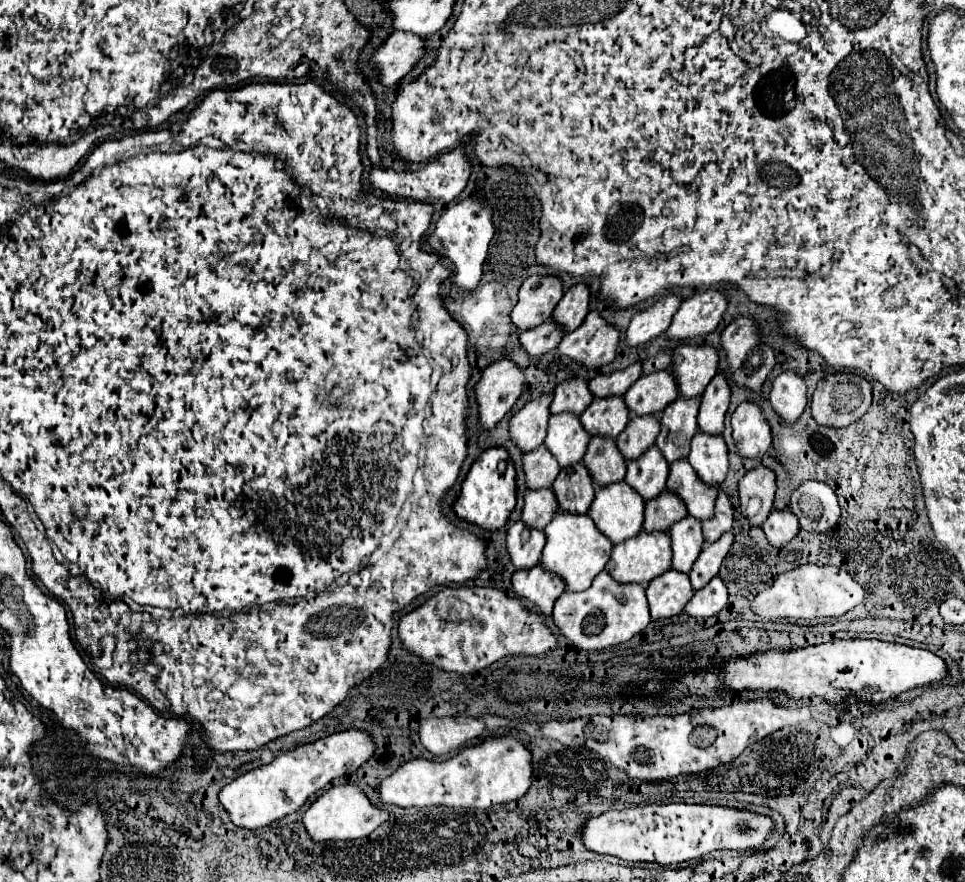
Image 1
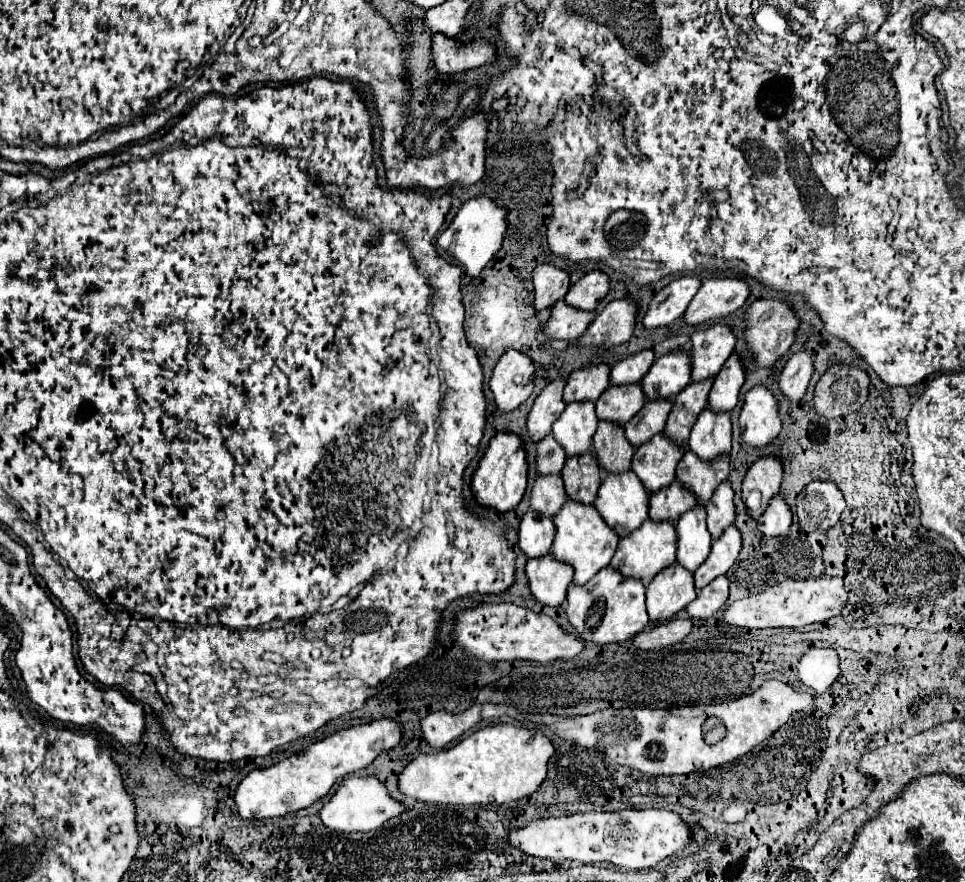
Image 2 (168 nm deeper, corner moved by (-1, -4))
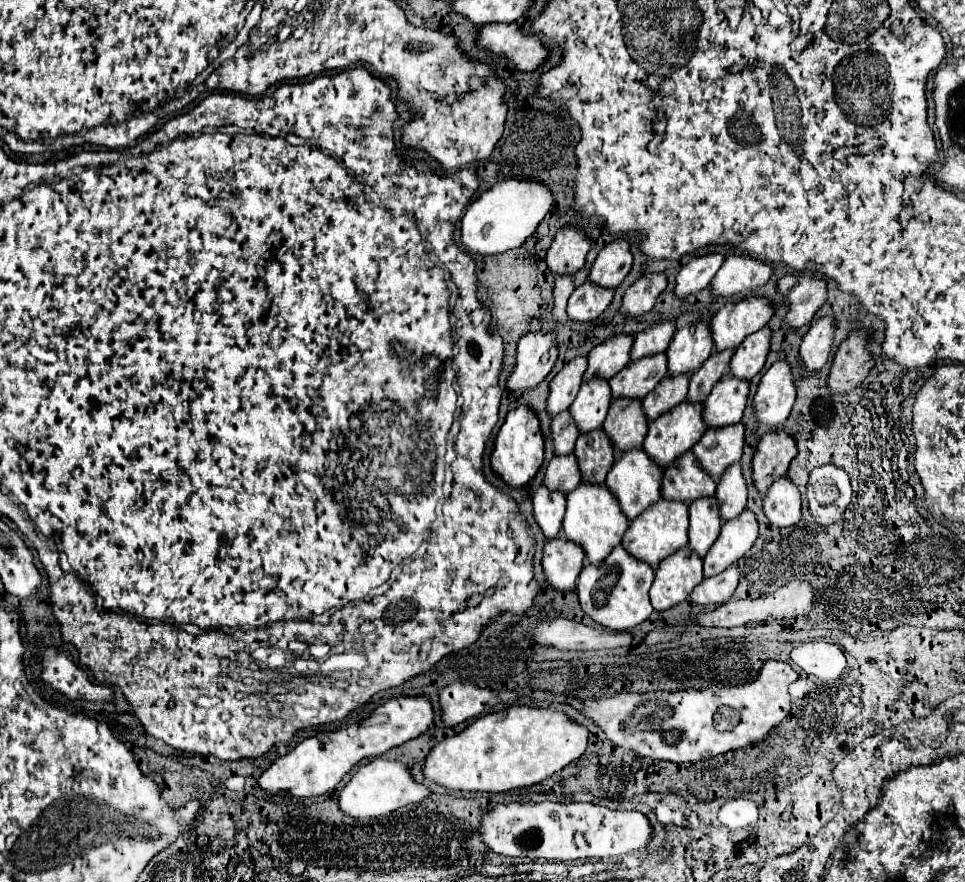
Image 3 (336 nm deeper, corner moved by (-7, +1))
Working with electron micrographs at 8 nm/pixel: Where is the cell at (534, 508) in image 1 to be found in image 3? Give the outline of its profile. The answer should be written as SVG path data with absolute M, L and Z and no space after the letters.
M573 454L567 456L553 456L547 472L545 472L545 486L553 492L569 494L581 482L581 472L577 468L577 460Z

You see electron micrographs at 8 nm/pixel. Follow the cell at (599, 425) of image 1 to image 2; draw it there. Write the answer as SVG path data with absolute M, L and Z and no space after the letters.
M639 383L627 385L611 385L601 393L595 401L597 417L605 421L613 421L617 425L625 425L647 401Z

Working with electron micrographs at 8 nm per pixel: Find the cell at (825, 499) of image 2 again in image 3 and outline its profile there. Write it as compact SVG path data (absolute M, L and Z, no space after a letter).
M833 464L815 468L807 482L807 502L817 524L829 526L839 522L845 508L851 504L849 476Z

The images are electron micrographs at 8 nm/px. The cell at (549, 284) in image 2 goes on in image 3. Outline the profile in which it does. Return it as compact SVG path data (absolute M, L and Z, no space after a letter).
M563 228L547 250L547 272L553 276L573 276L585 264L589 238L577 228Z

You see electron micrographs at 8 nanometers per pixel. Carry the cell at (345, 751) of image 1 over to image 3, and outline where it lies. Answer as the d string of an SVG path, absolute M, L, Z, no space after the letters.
M417 696L417 698L393 698L377 710L371 712L369 718L365 718L357 726L347 726L335 732L327 732L321 736L313 736L303 740L295 746L293 752L277 758L257 780L259 788L267 794L277 792L289 792L295 798L311 798L311 796L323 796L335 790L335 786L341 782L341 778L363 758L369 756L381 756L387 750L401 746L417 736L421 736L433 722L433 708L429 698Z

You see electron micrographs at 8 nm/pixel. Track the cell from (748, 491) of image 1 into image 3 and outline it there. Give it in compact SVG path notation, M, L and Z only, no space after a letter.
M785 432L765 434L753 456L753 484L757 492L765 494L769 486L787 474L791 460L797 454L795 440Z

